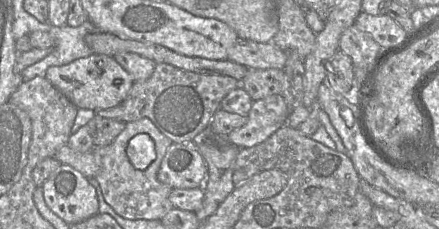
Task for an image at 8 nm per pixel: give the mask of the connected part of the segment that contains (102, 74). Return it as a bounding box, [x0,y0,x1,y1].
[45,53,134,111]

